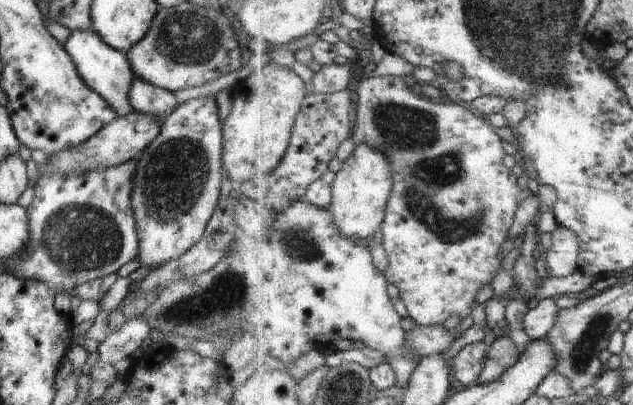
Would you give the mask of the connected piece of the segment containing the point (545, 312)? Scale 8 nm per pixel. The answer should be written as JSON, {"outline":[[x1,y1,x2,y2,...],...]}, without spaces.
{"outline":[[542,299,536,308,529,310,523,319,523,330,532,341,547,338,555,328,555,323,561,310,555,300]]}

